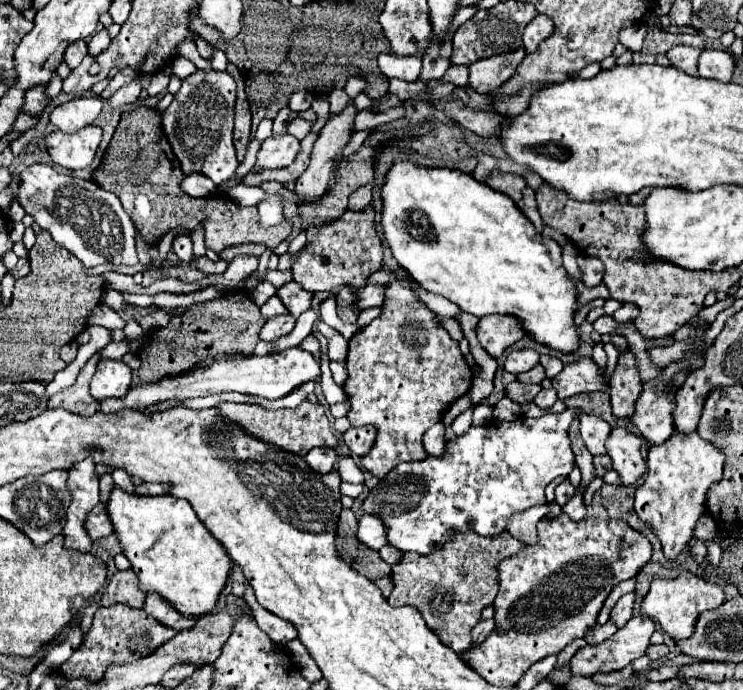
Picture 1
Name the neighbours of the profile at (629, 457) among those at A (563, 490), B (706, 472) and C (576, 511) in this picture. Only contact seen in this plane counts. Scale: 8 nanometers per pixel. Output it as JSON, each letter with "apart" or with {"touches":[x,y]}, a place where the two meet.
{"A":"apart","B":{"touches":[645,465]},"C":"apart"}

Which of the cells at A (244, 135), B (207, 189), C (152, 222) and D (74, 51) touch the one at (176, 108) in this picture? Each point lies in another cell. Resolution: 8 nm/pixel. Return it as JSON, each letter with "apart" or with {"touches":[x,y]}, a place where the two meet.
{"A":{"touches":[233,114]},"B":{"touches":[204,175]},"C":{"touches":[170,145]},"D":"apart"}

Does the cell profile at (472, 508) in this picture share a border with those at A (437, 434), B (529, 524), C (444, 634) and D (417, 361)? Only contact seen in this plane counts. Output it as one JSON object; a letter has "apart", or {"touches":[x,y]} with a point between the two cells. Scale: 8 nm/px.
{"A":{"touches":[438,455]},"B":{"touches":[524,511]},"C":{"touches":[449,537]},"D":{"touches":[404,461]}}

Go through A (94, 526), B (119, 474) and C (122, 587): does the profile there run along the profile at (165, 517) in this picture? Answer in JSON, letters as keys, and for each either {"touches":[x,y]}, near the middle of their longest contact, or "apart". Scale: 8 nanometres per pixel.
{"A":{"touches":[108,517]},"B":{"touches":[123,489]},"C":{"touches":[137,581]}}

